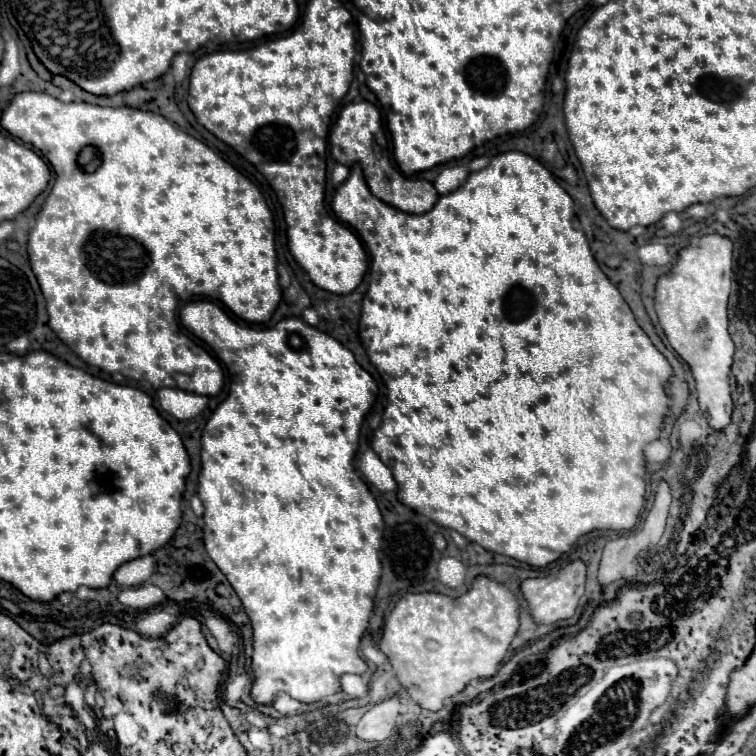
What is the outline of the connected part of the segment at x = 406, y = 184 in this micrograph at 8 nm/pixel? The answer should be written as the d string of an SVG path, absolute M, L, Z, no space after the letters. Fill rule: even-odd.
M370 102L348 104L340 112L340 116L338 116L338 120L330 132L330 154L332 154L332 158L344 166L352 166L354 162L360 162L364 178L366 178L372 194L376 198L380 198L382 202L386 202L386 204L402 210L402 212L410 212L410 214L428 212L438 200L436 188L426 180L416 180L416 178L410 180L410 178L402 176L392 166L392 162L388 162L388 158L382 156L382 148L378 144L388 144L380 110Z

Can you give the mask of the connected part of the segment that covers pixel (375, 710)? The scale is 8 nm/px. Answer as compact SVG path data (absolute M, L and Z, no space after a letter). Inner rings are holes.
M398 696L372 706L356 724L356 736L360 740L368 740L368 742L390 738L390 734L396 726L396 716L400 714L398 710L400 710Z

